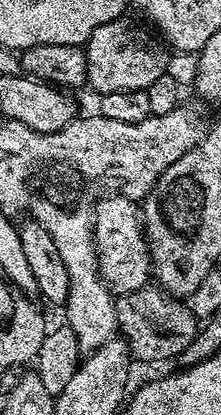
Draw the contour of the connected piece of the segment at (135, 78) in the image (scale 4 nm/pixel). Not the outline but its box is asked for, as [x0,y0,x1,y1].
[84,17,167,96]

